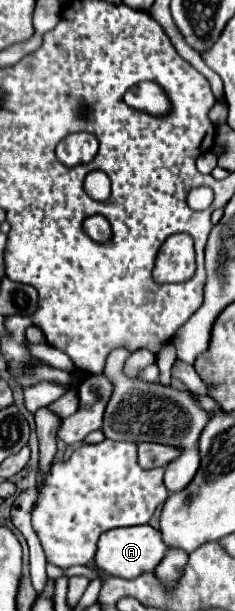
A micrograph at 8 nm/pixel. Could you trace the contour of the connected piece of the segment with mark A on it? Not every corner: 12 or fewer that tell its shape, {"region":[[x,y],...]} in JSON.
{"region":[[156,528],[100,536],[94,566],[110,576],[152,572],[166,544]]}

